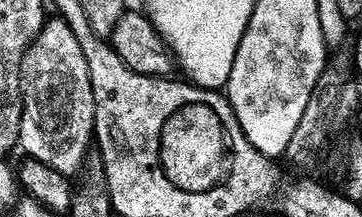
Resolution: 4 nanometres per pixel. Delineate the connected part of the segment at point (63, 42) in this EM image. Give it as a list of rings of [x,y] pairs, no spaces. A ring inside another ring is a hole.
[[[48,18],[20,59],[20,96],[24,105],[19,151],[67,177],[79,173],[84,155],[90,150],[91,144],[88,143],[94,140],[96,127],[96,107],[83,54],[66,21]]]

